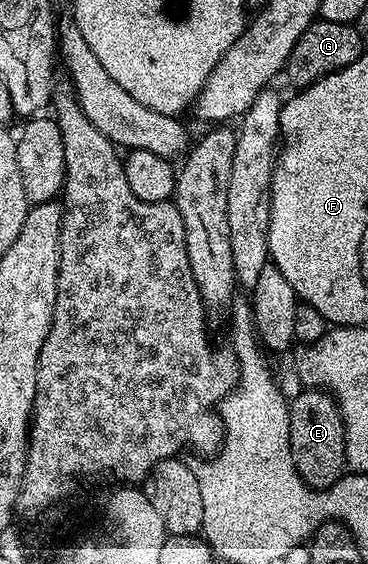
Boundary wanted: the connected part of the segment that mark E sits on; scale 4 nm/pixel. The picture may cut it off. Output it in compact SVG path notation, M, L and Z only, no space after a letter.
M305 388L288 407L288 446L294 467L311 489L329 489L338 478L345 476L346 435L344 420L335 397L323 389Z

